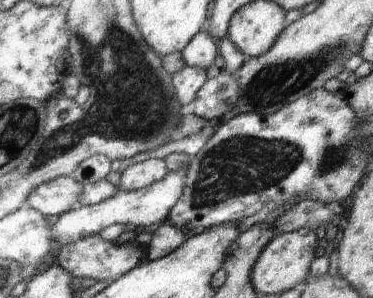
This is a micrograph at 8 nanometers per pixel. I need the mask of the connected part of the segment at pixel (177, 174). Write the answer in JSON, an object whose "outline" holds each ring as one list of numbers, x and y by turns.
{"outline":[[187,167,185,170,168,171,159,181,153,182,147,187,135,191,118,191,112,198,104,202,81,206,79,209,72,209,64,213,58,217,56,223,52,223,53,240,58,241,58,247,66,247,67,244,75,243,81,238,98,235,98,232,102,232,108,226,114,226,114,224,124,224,141,231,146,226,154,226,154,224,162,222,171,212,172,206,182,192,186,170]]}

